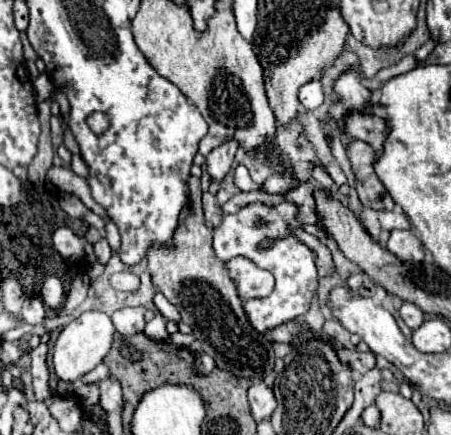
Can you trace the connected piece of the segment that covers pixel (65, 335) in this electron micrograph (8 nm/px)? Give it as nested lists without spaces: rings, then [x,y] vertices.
[[[86,311],[78,319],[74,319],[70,325],[66,325],[60,331],[60,337],[56,339],[52,361],[54,361],[54,371],[62,381],[76,381],[88,371],[92,371],[98,363],[102,363],[104,355],[110,351],[112,345],[112,335],[114,335],[114,325],[110,315],[104,311]]]

